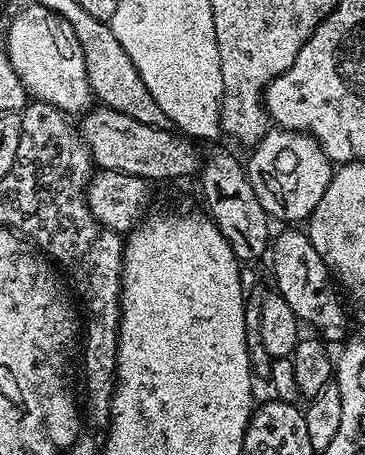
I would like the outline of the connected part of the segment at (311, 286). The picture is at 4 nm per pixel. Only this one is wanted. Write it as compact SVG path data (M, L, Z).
M283 228L283 230L274 235L273 241L269 246L269 259L271 258L271 270L275 273L274 289L281 296L285 296L285 301L289 303L289 308L293 308L293 312L298 316L300 323L304 327L312 326L314 333L322 338L328 344L334 342L342 343L348 337L347 318L349 322L349 314L343 311L343 306L339 303L339 298L335 295L337 286L334 281L327 282L329 279L329 271L325 260L321 260L321 256L317 256L317 248L313 248L313 240L309 240L309 236L299 228Z

